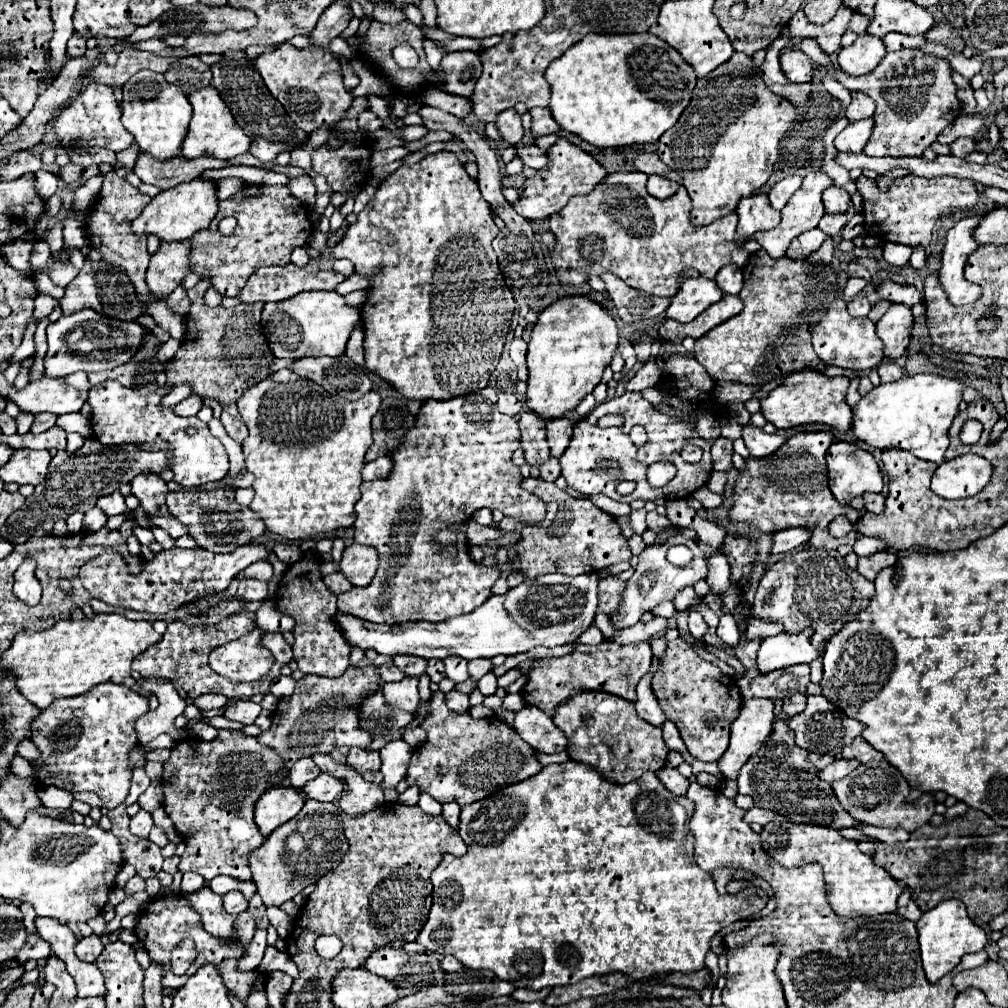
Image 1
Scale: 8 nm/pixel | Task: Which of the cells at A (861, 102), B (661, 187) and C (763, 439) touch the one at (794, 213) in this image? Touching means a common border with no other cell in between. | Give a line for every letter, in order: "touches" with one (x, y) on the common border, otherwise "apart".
A: apart
B: apart
C: apart

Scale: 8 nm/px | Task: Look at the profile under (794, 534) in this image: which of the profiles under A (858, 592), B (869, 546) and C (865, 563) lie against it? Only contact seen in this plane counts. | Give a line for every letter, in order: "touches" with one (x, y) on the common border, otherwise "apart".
A: touches (789, 552)
B: apart
C: apart

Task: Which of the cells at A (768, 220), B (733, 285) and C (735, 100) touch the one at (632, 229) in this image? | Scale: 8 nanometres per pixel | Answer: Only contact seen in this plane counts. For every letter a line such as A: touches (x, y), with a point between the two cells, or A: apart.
A: touches (737, 222)
B: touches (725, 265)
C: touches (691, 206)

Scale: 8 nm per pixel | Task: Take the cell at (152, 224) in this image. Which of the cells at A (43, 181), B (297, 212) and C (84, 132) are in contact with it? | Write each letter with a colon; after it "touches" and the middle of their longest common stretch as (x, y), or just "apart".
A: apart
B: touches (209, 222)
C: apart

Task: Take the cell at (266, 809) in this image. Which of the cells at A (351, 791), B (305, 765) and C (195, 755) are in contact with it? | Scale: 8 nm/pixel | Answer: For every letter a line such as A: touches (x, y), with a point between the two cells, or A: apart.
A: apart
B: touches (292, 785)
C: touches (254, 809)

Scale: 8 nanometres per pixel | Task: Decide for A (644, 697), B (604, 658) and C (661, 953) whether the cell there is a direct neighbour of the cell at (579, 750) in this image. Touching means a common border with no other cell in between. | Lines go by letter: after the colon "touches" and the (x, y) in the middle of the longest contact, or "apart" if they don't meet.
A: touches (643, 718)
B: touches (593, 689)
C: touches (605, 778)

